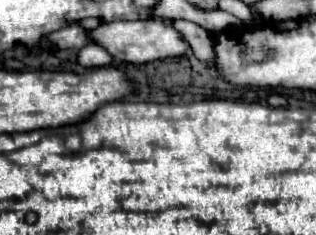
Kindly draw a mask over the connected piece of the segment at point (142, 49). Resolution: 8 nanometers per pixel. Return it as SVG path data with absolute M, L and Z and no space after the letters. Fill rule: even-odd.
M138 19L138 21L114 21L114 23L100 23L96 29L86 31L90 43L104 47L116 61L124 63L148 63L162 57L178 57L186 51L186 43L182 35L172 27L164 25L158 19Z

